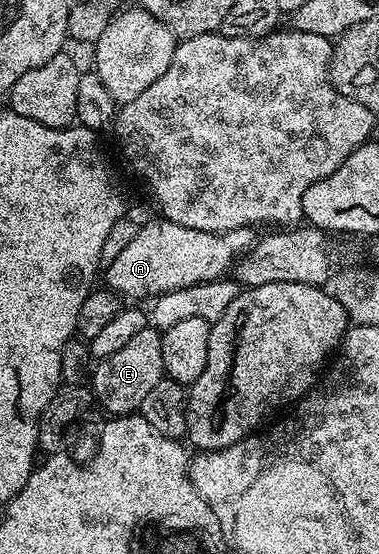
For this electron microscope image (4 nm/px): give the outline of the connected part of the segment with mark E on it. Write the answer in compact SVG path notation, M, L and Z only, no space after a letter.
M146 327L138 331L114 355L101 357L95 362L90 373L92 379L91 396L108 412L108 415L126 417L135 414L139 410L142 399L153 389L154 383L165 380L164 364L162 363L162 339L161 330Z

